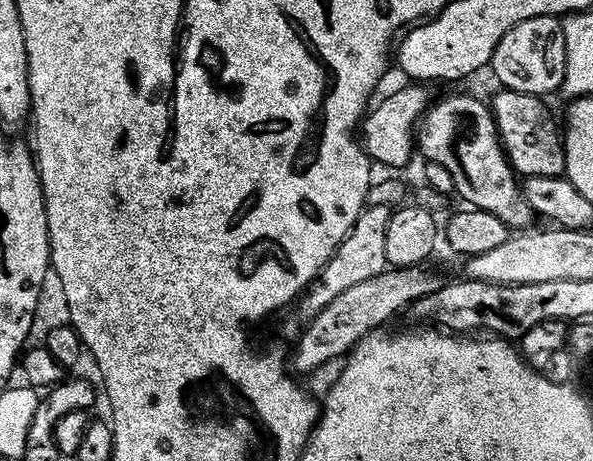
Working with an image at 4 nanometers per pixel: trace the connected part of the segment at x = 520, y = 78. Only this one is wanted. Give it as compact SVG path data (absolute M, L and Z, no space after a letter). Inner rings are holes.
M541 16L540 18L528 18L528 22L520 22L500 38L496 50L492 54L489 67L494 68L494 76L499 80L503 89L512 92L523 92L529 96L549 97L549 92L557 93L564 82L566 73L566 43L564 42L564 30L562 20L557 16Z

